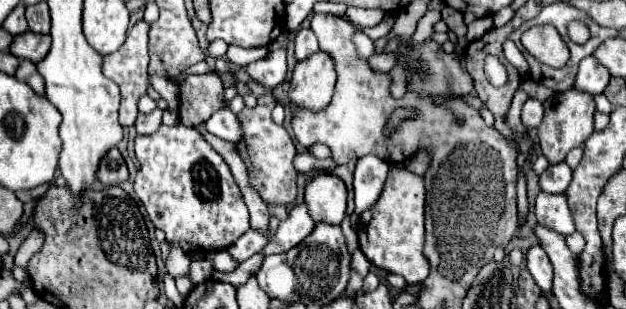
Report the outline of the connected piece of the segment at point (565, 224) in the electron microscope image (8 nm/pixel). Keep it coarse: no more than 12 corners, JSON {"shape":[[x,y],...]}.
{"shape":[[541,192],[535,216],[563,236],[575,232],[563,194]]}

